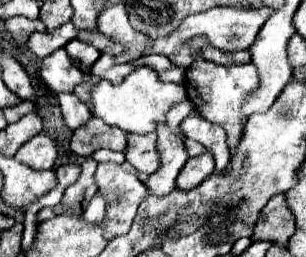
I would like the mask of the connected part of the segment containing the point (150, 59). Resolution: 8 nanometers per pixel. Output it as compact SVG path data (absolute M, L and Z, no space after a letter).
M146 55L146 57L132 61L132 65L146 65L146 67L152 67L154 71L166 71L168 67L172 67L170 59L164 55Z

